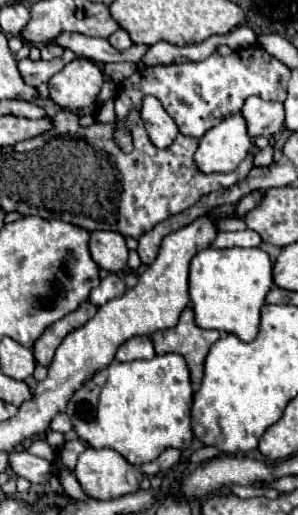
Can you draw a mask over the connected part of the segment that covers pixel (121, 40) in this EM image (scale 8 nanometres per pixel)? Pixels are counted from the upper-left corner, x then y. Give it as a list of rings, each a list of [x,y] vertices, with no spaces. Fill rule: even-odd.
[[[117,29],[111,37],[109,37],[109,43],[115,47],[115,49],[119,49],[119,51],[123,51],[123,49],[129,49],[131,45],[133,45],[133,41],[131,41],[131,37],[123,31],[123,29]]]

